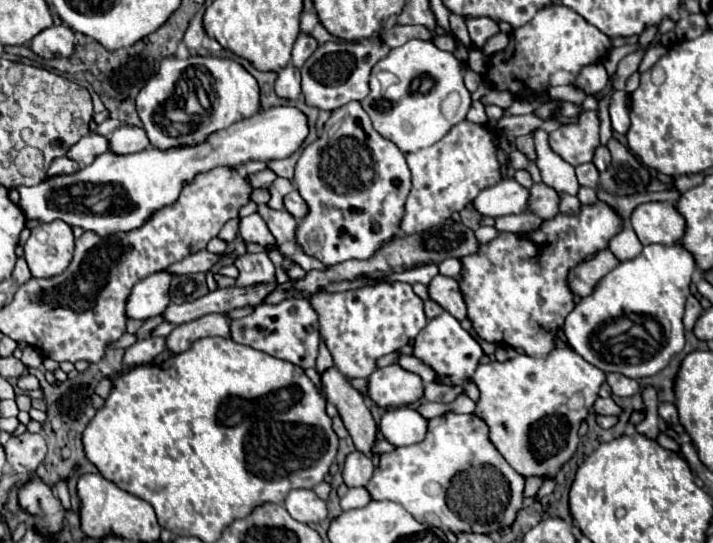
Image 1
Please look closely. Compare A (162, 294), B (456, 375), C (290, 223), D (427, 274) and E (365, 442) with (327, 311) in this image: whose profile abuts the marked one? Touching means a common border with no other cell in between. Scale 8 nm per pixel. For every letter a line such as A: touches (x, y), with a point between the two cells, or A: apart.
A: apart
B: touches (421, 329)
C: apart
D: touches (396, 281)
E: touches (340, 372)

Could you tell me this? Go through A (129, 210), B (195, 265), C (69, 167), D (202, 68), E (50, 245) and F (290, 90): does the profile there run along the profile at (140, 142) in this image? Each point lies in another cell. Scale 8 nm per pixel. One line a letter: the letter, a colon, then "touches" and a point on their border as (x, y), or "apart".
A: touches (128, 153)
B: apart
C: apart
D: touches (146, 135)
E: apart
F: apart

